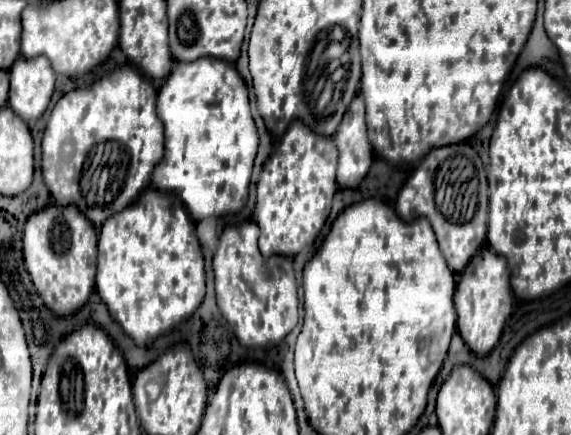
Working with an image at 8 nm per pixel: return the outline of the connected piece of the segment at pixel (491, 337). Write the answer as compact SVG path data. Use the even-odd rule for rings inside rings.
M481 247L459 275L453 303L457 311L457 331L463 341L477 355L489 353L499 341L505 321L511 315L513 297L509 287L509 265L505 263L505 259L501 259L501 255L497 255L493 249Z

